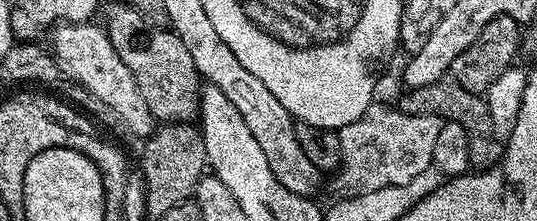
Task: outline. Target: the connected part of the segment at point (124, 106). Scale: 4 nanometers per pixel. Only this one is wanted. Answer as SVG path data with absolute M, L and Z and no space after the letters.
M60 23L54 26L50 34L50 48L53 50L55 64L75 80L76 86L89 90L93 95L97 95L97 99L102 99L107 106L113 107L113 111L118 111L123 122L133 131L137 131L139 137L146 139L157 128L155 117L137 87L137 79L133 79L133 71L129 71L121 55L117 55L106 28L102 24L95 24Z

